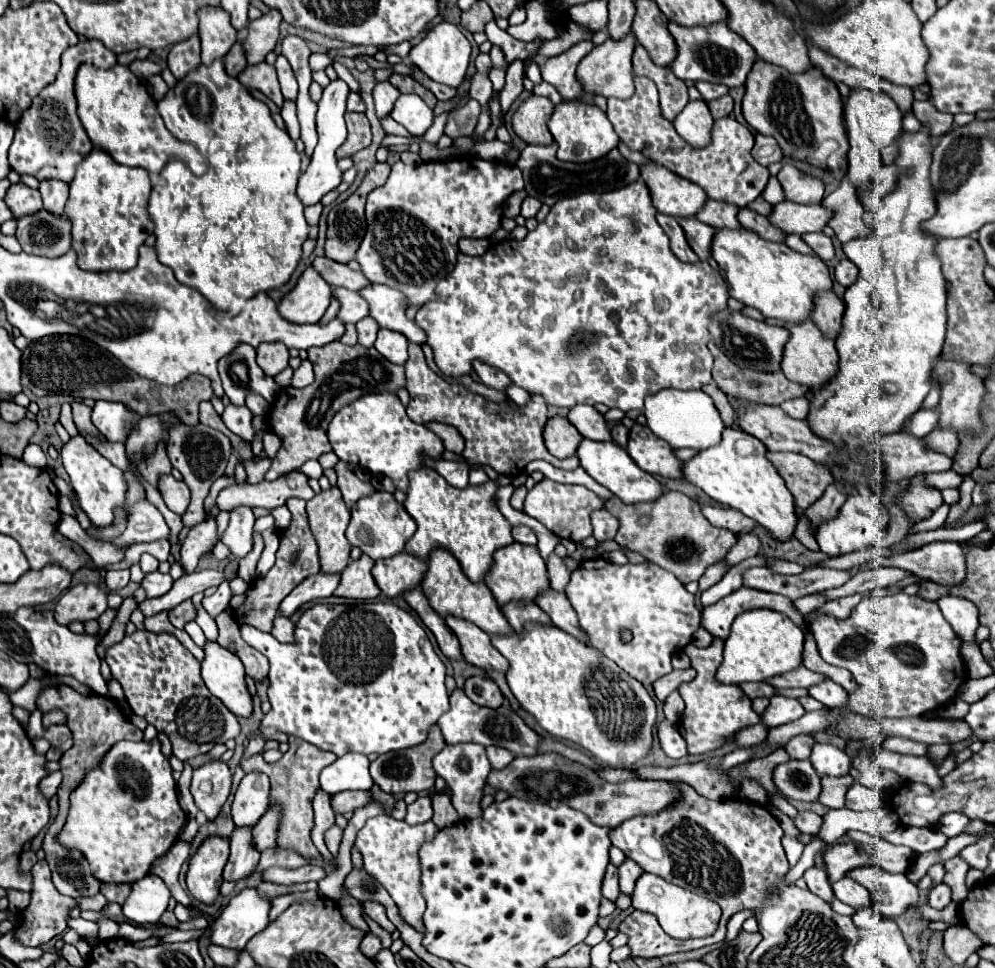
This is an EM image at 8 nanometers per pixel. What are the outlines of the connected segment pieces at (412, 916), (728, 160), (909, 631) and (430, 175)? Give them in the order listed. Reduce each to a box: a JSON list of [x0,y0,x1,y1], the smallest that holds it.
[[354,815,436,931],[606,77,770,207],[810,591,966,719],[356,155,524,307]]

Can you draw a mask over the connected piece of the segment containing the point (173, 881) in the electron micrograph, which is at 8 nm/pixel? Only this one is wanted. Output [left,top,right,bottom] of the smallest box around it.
[150,839,192,905]

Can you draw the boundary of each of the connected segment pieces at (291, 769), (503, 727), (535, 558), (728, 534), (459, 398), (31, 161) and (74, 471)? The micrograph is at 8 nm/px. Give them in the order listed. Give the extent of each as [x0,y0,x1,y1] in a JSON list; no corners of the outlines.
[[240,735,336,857],[438,687,544,757],[484,543,550,605],[606,491,738,583],[404,343,580,477],[8,39,116,181],[60,435,126,527]]

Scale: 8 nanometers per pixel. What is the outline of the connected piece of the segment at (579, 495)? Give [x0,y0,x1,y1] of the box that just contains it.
[524,479,604,541]

